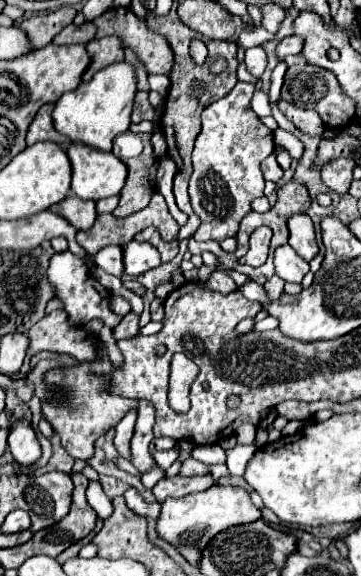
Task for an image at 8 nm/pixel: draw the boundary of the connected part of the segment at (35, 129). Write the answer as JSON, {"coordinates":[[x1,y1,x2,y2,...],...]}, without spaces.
{"coordinates":[[43,105,39,109,39,113,35,115,35,119,31,121,29,131,27,131,27,137,25,137,27,145,33,145,37,141,51,141,51,143,59,143,59,145,67,143,63,135,57,135,51,113,53,113,53,105]]}

